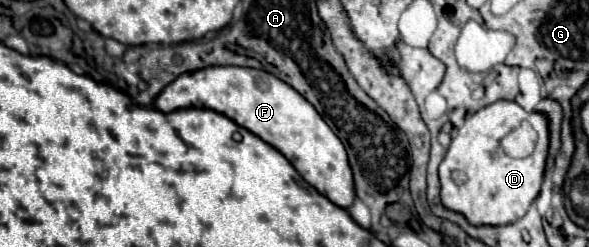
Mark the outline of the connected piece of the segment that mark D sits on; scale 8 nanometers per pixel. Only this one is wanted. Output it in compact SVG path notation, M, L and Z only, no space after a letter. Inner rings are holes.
M495 101L477 113L469 115L457 131L453 131L451 145L443 163L439 165L441 201L445 207L463 213L471 223L505 225L521 219L531 203L537 199L549 151L549 119L545 113L527 113L517 101ZM521 121L529 121L539 133L535 151L525 159L513 159L499 147L501 139L513 131Z

